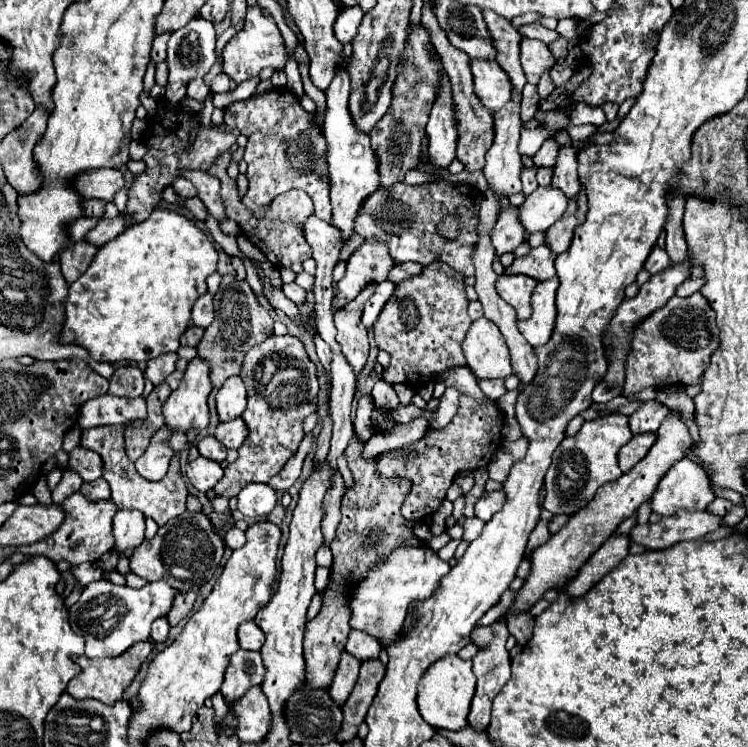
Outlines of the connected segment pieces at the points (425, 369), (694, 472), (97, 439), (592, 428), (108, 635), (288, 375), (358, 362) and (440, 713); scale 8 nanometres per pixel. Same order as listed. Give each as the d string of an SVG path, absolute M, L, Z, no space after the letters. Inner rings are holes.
M440 261L430 263L424 267L424 271L418 277L410 277L410 281L400 281L396 285L394 295L384 305L378 321L374 323L374 335L378 349L384 349L390 353L390 367L382 371L382 379L386 383L406 383L412 387L426 385L430 381L436 381L442 373L450 371L452 367L466 365L464 353L462 353L462 339L470 327L472 319L468 317L468 297L466 297L466 285L464 275L454 273L450 265L442 265Z
M680 459L670 467L650 501L654 513L666 517L676 507L680 509L706 509L714 499L714 491L706 473L690 459Z
M126 425L86 429L86 431L82 431L80 447L100 453L100 457L104 461L104 475L102 477L108 481L108 485L112 489L112 497L110 499L118 505L118 509L138 509L146 517L152 517L158 525L164 525L172 517L178 517L180 513L186 511L188 489L186 489L186 477L182 475L182 469L180 469L180 453L174 453L174 457L170 461L170 469L168 469L168 473L166 473L166 477L162 481L154 481L154 483L146 481L134 469L134 461L130 461L126 457L124 431L126 431Z
M610 413L598 417L594 421L584 421L582 429L574 435L564 439L552 455L552 465L546 473L546 499L544 507L554 513L572 515L582 509L586 503L592 501L598 487L604 483L616 481L622 471L618 467L618 451L632 439L632 431L628 425L628 417L622 413Z
M108 579L92 581L84 587L80 599L70 607L70 625L76 635L84 637L86 657L118 657L134 643L150 639L152 621L170 611L176 593L176 589L170 589L170 585L162 581L146 583L140 589L132 589L128 585L114 585Z
M270 335L266 341L252 347L244 357L240 377L248 387L248 407L242 413L248 437L238 449L238 459L224 469L224 477L214 487L218 497L228 499L236 497L250 481L270 481L280 473L304 439L304 419L316 411L320 391L316 365L310 361L302 341L292 335ZM272 361L278 365L274 377L270 377L268 369Z
M376 283L366 285L366 289L362 289L362 293L358 293L354 301L334 313L334 323L338 329L336 339L342 345L342 353L356 369L356 373L364 367L368 357L368 329L362 325L362 305L366 305L374 289Z
M450 655L446 659L440 659L438 663L428 669L418 685L418 709L426 723L430 723L434 729L466 729L468 727L468 711L470 701L474 697L474 671L470 661L460 659L458 655Z

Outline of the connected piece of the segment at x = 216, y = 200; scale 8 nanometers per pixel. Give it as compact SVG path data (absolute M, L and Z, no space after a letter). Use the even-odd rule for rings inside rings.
M182 171L180 175L194 183L194 187L198 189L198 197L202 199L202 203L206 205L210 215L216 221L222 221L226 215L224 215L224 207L222 207L222 201L220 201L220 183L218 183L218 179L204 173L204 171Z

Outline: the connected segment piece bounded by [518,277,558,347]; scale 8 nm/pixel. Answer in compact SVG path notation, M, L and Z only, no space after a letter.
M558 277L538 283L532 295L532 317L528 321L518 321L520 333L532 347L544 345L550 339L550 333L554 331L554 317L558 315L554 305L556 289Z

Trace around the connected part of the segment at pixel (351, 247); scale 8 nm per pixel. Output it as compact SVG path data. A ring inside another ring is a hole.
M354 233L353 236L345 243L344 247L342 248L340 259L339 261L346 261L364 241L365 239L357 233Z

